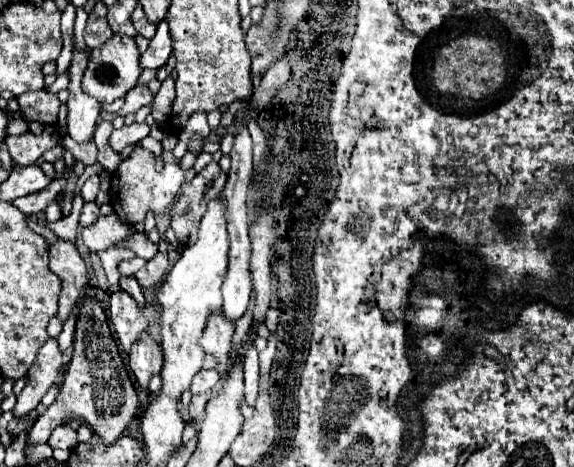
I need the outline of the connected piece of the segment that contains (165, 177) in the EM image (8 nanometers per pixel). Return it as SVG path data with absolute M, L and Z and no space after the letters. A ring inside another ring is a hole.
M139 142L133 146L133 152L129 158L125 158L117 172L111 178L111 204L113 210L119 210L119 218L125 224L141 224L145 222L147 212L153 212L155 216L161 216L167 212L167 208L175 202L179 188L183 186L183 182L187 180L187 172L181 168L179 158L173 156L173 152L163 150L161 152L161 162L163 162L163 170L157 170L157 156L149 150L145 150Z

